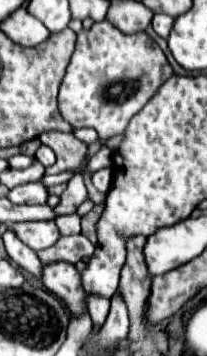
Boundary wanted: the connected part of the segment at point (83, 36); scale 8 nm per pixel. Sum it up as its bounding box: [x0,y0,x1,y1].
[58,21,172,139]

